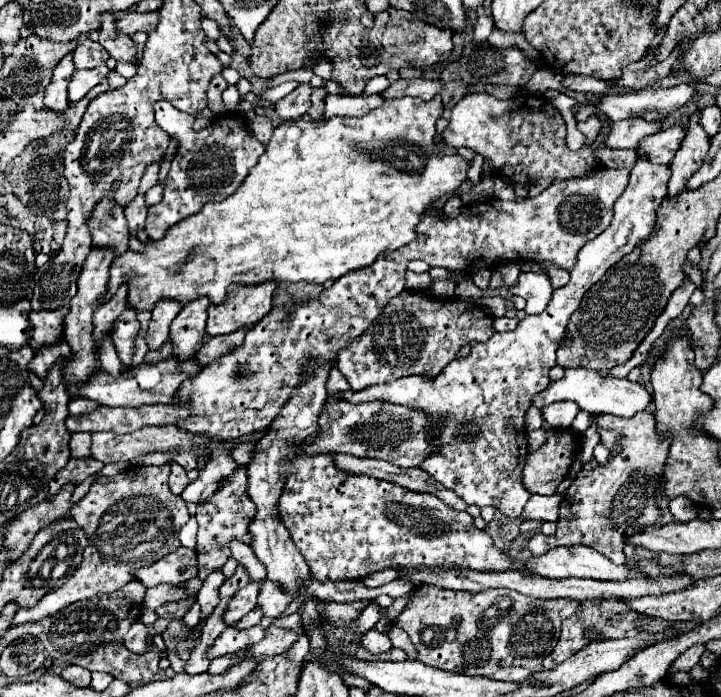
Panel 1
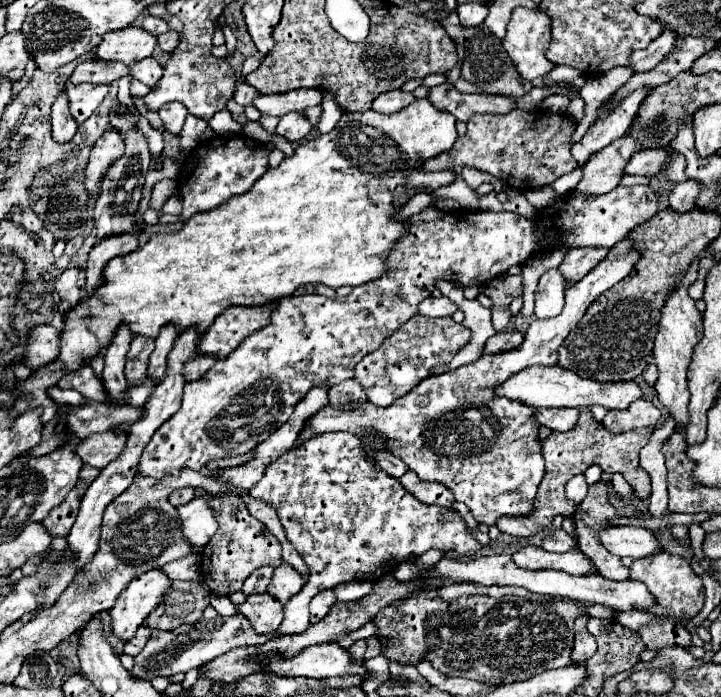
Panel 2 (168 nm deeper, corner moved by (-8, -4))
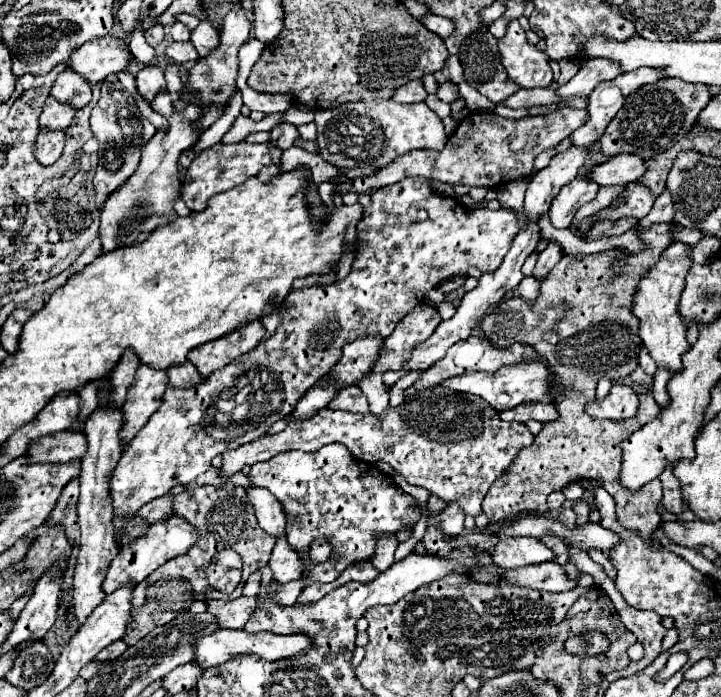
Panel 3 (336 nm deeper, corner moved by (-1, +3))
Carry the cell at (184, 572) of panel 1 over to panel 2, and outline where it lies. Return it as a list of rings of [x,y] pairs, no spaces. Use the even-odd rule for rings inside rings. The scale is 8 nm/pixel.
[[[151,570],[131,580],[127,590],[121,592],[119,600],[109,610],[115,636],[119,636],[123,642],[131,640],[151,610],[161,602],[161,596],[169,586],[171,582],[161,570]]]

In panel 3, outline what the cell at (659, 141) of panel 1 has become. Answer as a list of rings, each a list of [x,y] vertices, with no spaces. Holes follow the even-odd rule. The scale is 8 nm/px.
[[[620,153],[610,157],[606,163],[596,165],[590,171],[590,179],[598,185],[626,185],[638,181],[644,175],[644,159],[630,153]]]

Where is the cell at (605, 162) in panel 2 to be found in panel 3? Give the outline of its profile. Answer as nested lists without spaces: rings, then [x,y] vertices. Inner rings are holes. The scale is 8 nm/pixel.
[[[588,173],[582,177],[572,179],[570,183],[566,183],[558,197],[552,201],[552,207],[548,211],[550,221],[554,227],[568,227],[574,213],[588,201],[592,201],[598,193],[600,185],[596,185],[592,179],[588,179]]]

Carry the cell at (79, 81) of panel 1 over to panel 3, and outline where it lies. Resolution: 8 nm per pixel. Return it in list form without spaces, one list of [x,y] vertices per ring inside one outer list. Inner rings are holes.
[[[50,95],[46,99],[44,111],[40,115],[40,129],[58,129],[58,131],[64,131],[72,123],[72,119],[74,119],[74,115],[78,111],[80,111],[78,107],[74,107],[70,103],[64,105],[62,101],[58,101],[58,99],[54,99]]]

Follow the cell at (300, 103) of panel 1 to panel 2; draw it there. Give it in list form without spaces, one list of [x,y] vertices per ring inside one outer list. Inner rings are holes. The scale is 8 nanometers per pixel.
[[[289,112],[281,118],[281,122],[277,126],[277,134],[289,142],[301,142],[309,134],[311,128],[313,126],[307,122],[307,118],[303,118],[303,114]]]

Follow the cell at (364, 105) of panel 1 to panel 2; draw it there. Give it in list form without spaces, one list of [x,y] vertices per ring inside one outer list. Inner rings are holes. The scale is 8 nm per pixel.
[[[391,90],[391,92],[377,96],[377,100],[373,100],[373,110],[381,112],[381,114],[393,114],[393,112],[399,112],[405,106],[409,106],[413,100],[415,100],[415,96],[411,92]]]

